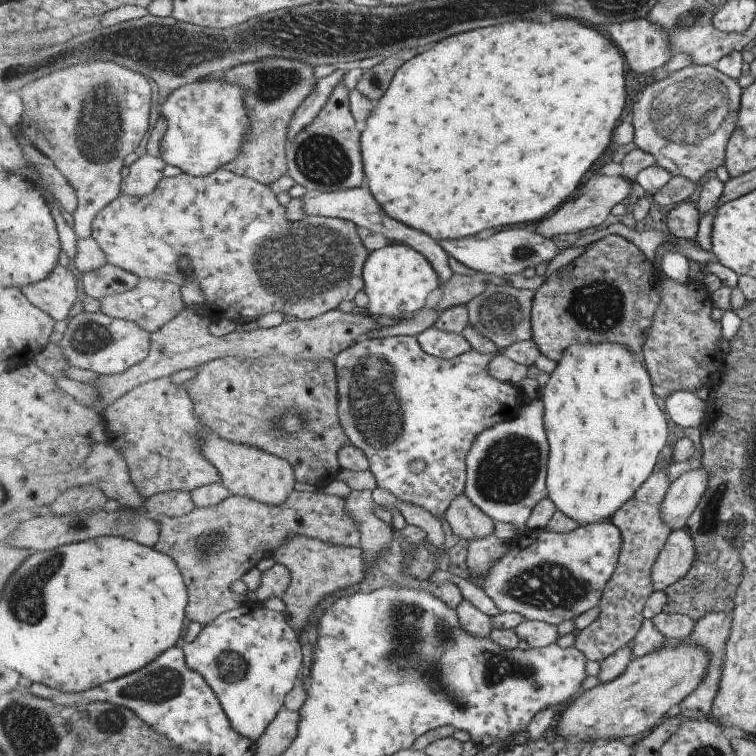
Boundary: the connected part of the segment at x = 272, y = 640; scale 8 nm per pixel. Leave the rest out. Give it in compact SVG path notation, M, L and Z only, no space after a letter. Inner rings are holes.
M240 606L238 609L233 609L218 616L210 625L204 626L200 635L192 642L186 642L183 646L187 653L187 666L191 670L200 672L203 678L209 683L209 686L216 692L219 700L222 702L223 708L226 710L227 716L230 718L235 730L238 730L242 735L247 738L252 738L258 744L258 738L265 732L265 729L271 721L277 716L277 713L285 706L287 695L295 688L295 685L299 682L300 670L303 668L303 650L301 650L301 644L299 644L299 638L297 631L291 626L288 618L284 612L277 612L263 606L255 606L255 608L249 608L249 606Z

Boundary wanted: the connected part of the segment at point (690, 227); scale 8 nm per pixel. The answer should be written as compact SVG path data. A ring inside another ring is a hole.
M688 200L676 204L664 219L667 231L675 237L690 238L695 241L699 232L699 210Z

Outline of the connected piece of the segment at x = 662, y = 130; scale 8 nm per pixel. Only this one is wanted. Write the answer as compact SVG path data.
M693 64L675 72L674 74L668 74L666 77L667 78L658 80L655 83L652 82L649 86L647 86L641 92L639 100L633 106L633 123L635 127L634 143L640 149L646 150L648 153L656 156L658 164L663 168L670 170L675 177L681 175L691 179L695 184L701 185L702 183L699 180L701 180L707 172L717 170L719 166L725 166L727 145L734 134L734 130L737 129L739 113L742 108L744 88L741 88L737 80L727 76L723 71L716 70L715 68L711 68L711 66L706 65Z

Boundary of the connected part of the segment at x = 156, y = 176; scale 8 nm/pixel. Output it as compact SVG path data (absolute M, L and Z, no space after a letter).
M144 155L131 166L128 174L121 180L121 195L142 197L151 194L154 188L163 180L166 162L159 156Z

